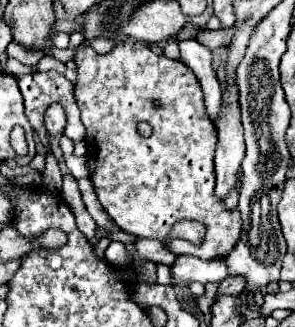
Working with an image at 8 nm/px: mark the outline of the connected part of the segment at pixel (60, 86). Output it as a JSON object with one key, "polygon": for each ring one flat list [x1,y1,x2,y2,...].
{"polygon":[[49,70,49,72,37,72,37,74,21,74,17,76,17,84,19,84,19,90,25,98,25,114,31,122,31,126,35,128,35,132,39,134,39,138,43,140,43,144,49,148,49,142,47,142,47,134,45,134,45,124,43,124,43,114,45,110,51,106,51,104,61,104,67,112,67,126,65,126,65,136,71,138,71,140,83,140,85,138,85,128,83,128,83,122,79,118,79,106,77,106,77,100,75,100,75,86,59,72,55,70]]}

